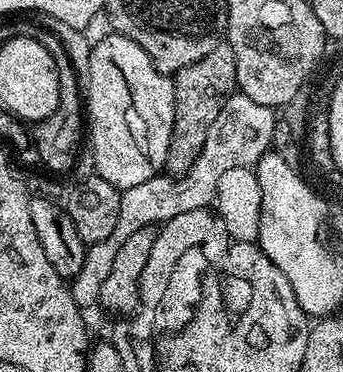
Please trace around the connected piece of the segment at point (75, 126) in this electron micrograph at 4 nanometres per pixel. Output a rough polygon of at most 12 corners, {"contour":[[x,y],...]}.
{"contour":[[25,30],[57,64],[53,116],[30,127],[34,157],[63,174],[85,142],[81,78],[57,36]]}

